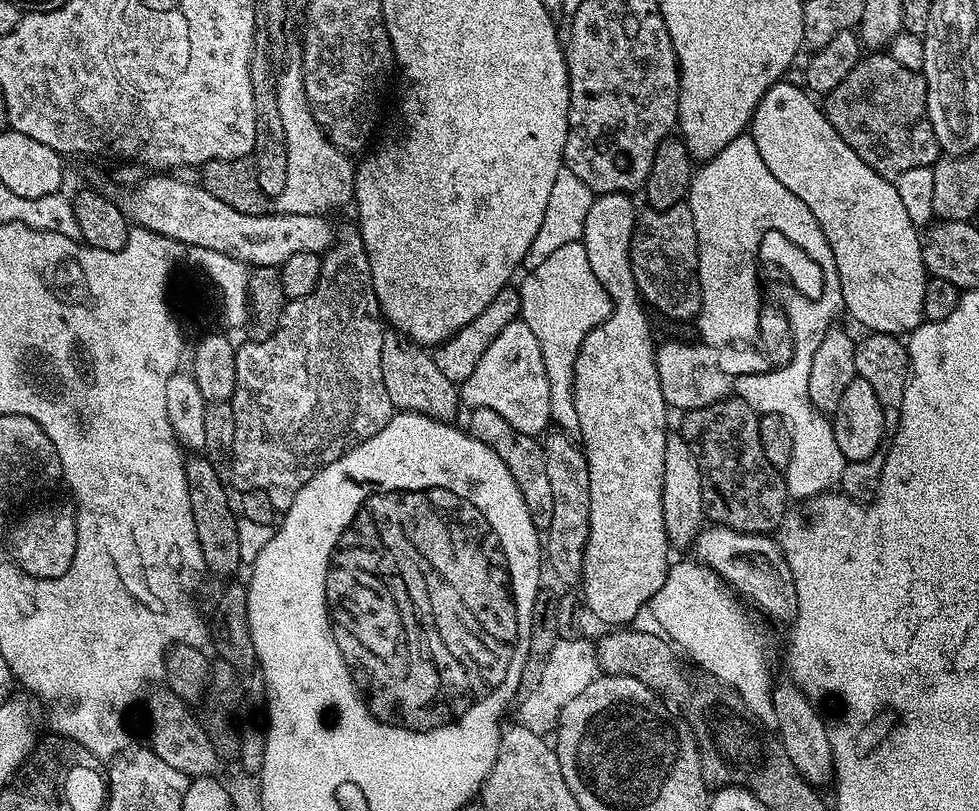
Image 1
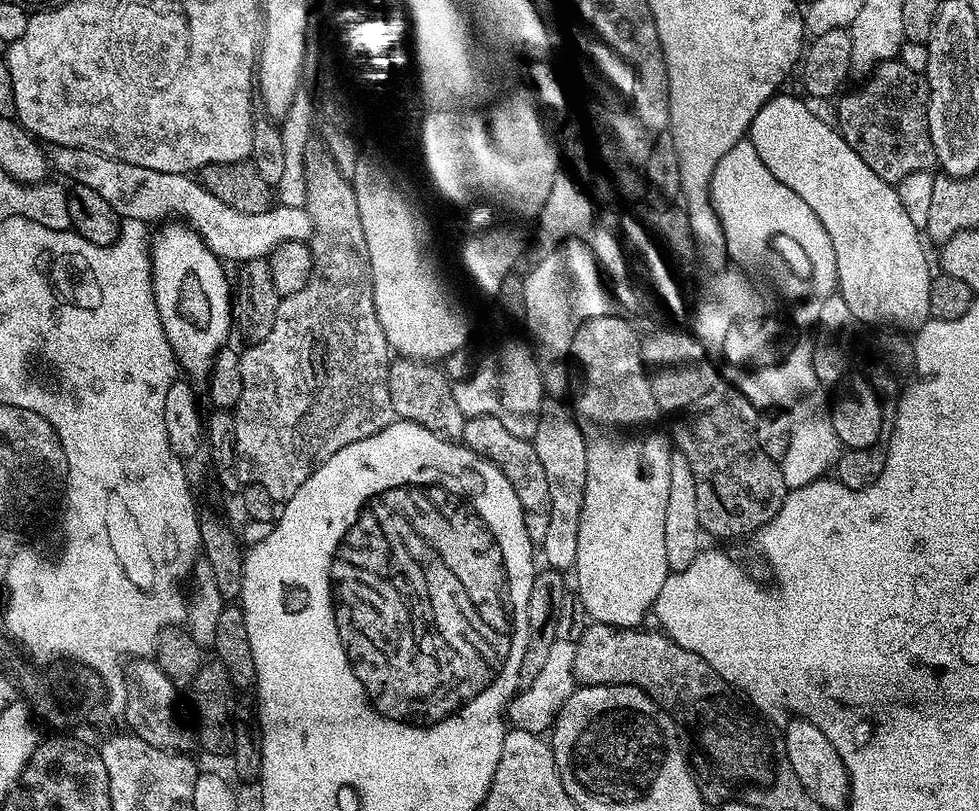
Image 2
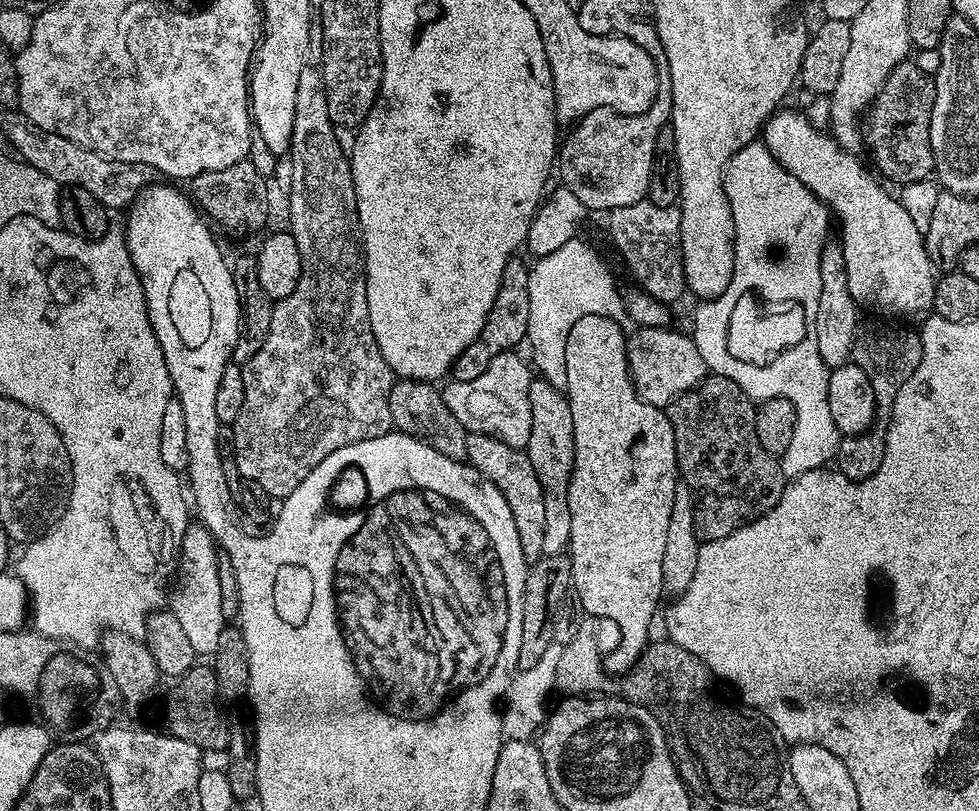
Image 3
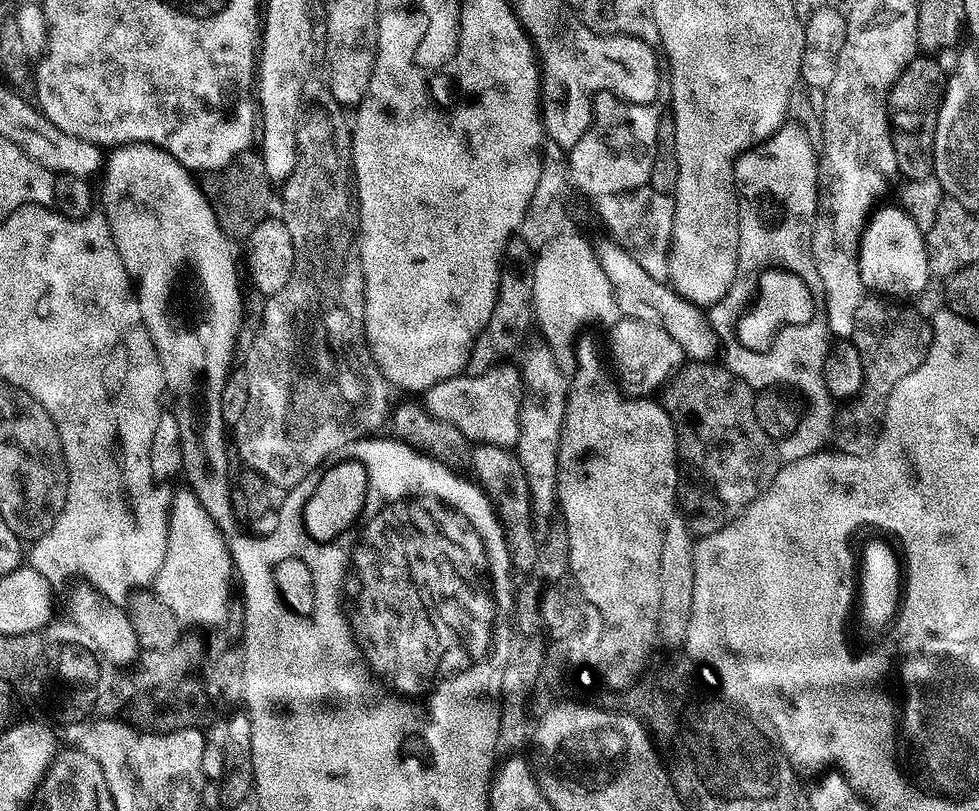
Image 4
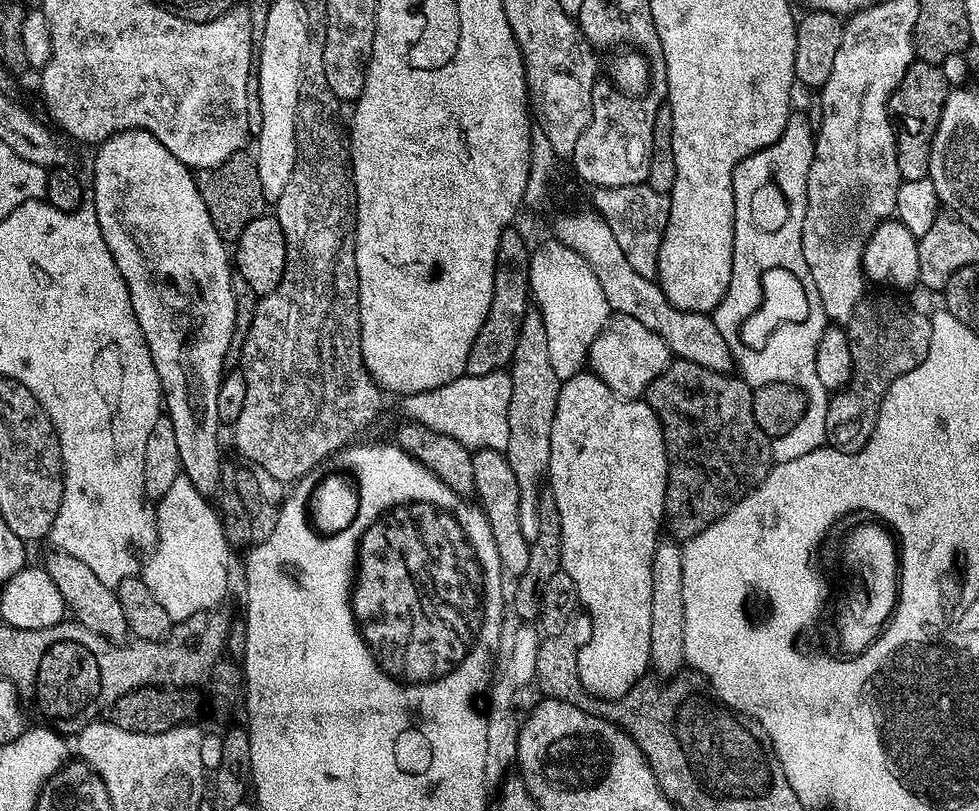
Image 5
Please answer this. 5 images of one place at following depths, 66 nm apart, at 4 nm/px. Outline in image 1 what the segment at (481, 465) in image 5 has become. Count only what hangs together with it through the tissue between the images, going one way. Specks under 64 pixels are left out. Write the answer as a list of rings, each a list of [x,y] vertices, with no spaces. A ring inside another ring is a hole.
[[[473,408],[467,413],[467,431],[478,442],[490,446],[502,462],[506,462],[506,470],[510,470],[514,482],[518,482],[518,490],[522,490],[522,502],[526,502],[526,510],[530,510],[530,518],[537,530],[546,530],[550,526],[550,518],[554,518],[554,494],[550,491],[550,478],[546,475],[546,458],[543,443],[535,436],[522,434],[522,430],[514,430],[498,410]]]

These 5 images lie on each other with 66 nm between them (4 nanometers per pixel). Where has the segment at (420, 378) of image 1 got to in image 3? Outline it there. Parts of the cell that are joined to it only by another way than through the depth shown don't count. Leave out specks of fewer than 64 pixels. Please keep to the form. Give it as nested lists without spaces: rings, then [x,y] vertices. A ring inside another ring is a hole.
[[[397,379],[390,390],[390,418],[395,431],[405,432],[416,440],[429,444],[438,454],[446,454],[451,460],[467,461],[466,438],[468,431],[450,414],[443,391],[435,383],[427,380]]]

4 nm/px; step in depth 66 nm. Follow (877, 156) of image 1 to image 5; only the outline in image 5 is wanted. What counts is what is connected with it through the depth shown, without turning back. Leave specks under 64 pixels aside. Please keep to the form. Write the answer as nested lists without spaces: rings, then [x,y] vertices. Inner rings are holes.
[[[913,62],[888,100],[890,115],[896,130],[896,161],[901,181],[917,180],[928,176],[930,150],[949,91],[950,85],[948,79],[944,77],[941,65]]]

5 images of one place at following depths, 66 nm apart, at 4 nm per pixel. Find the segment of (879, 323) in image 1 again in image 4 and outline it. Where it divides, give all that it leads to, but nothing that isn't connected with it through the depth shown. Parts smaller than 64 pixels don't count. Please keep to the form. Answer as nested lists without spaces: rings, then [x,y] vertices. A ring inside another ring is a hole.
[[[877,207],[860,233],[860,281],[865,289],[880,298],[918,295],[930,281],[924,238],[900,207]]]

